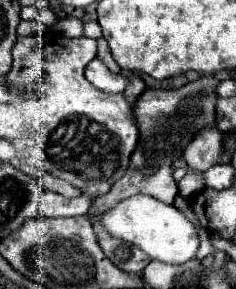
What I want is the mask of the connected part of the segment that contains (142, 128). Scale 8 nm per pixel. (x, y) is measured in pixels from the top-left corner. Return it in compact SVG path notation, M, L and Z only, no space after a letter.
M203 75L197 81L191 81L183 85L181 89L145 89L135 105L133 115L139 129L139 141L131 155L129 167L125 175L111 187L111 191L99 199L99 207L105 209L107 205L115 205L117 201L145 193L151 195L163 203L173 203L177 197L177 183L173 179L173 161L183 155L185 147L193 141L199 131L205 127L215 127L215 105L217 105L217 85L219 79L213 75Z

